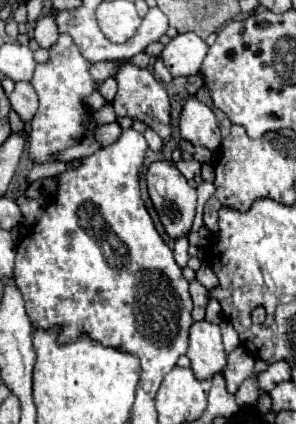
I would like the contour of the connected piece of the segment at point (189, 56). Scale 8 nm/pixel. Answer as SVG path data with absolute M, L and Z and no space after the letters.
M177 34L163 48L161 60L169 68L171 76L191 76L201 70L207 50L207 44L197 34Z

